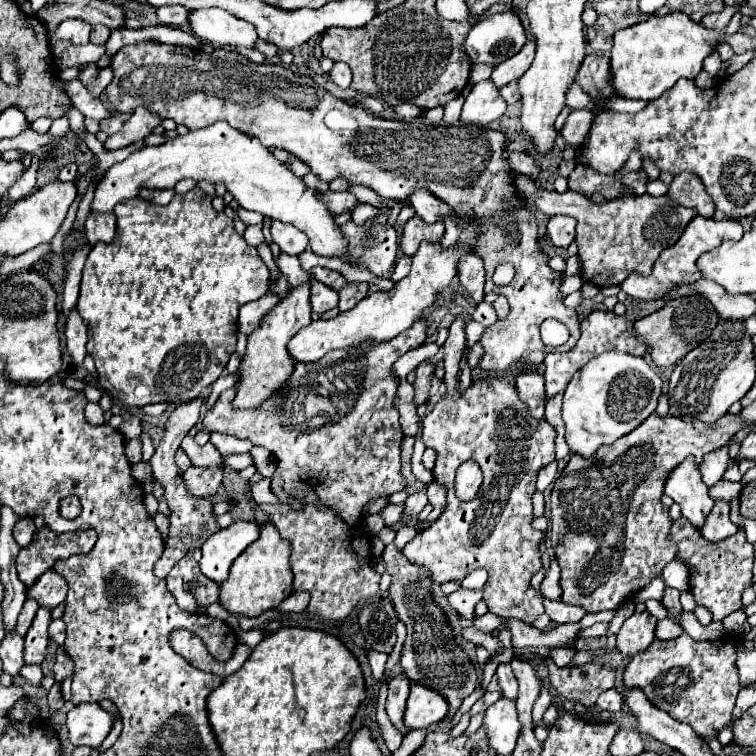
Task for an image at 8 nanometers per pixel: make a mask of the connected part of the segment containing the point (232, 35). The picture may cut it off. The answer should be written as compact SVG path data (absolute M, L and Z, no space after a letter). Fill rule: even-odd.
M222 8L192 10L188 16L192 32L212 46L246 46L252 48L258 40L256 28L232 16Z

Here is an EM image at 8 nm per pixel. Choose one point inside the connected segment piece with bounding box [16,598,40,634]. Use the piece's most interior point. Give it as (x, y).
(30, 608)

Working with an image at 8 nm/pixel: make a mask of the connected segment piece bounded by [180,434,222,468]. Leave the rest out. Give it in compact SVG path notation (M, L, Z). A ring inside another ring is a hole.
M184 436L180 448L188 454L188 458L192 460L194 466L202 466L202 468L208 468L208 466L222 466L222 456L220 452L214 448L214 444L206 442L204 446L196 444L192 436Z

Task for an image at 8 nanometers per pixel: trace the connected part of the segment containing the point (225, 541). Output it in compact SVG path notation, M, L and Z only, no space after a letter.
M234 522L224 530L218 530L202 546L200 572L222 584L228 578L232 562L258 538L256 522Z

